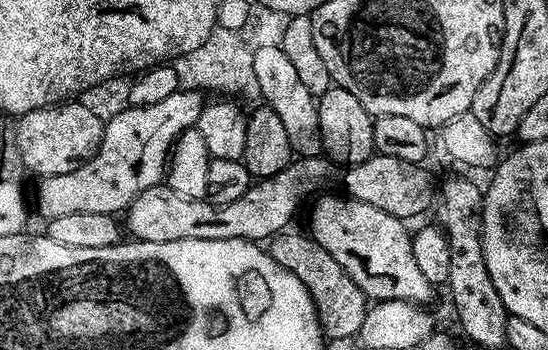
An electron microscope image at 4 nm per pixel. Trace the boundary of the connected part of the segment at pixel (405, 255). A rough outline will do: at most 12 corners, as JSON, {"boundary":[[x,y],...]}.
{"boundary":[[314,206],[312,236],[368,300],[419,305],[431,285],[411,235],[350,234]]}

